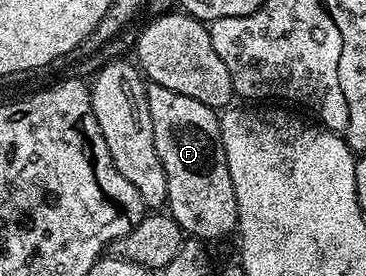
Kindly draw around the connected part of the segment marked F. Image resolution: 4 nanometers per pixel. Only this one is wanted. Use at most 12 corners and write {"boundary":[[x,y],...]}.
{"boundary":[[147,84],[166,205],[206,243],[238,227],[219,114]]}

